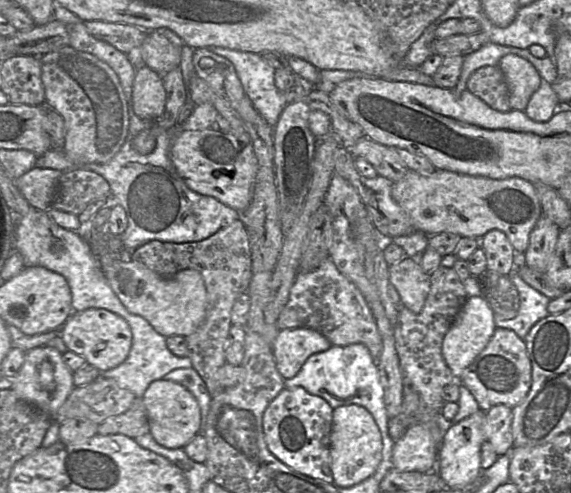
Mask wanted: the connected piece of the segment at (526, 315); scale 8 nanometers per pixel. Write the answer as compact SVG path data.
M511 273L510 279L519 294L519 310L511 320L496 321L496 328L514 331L524 340L529 330L540 319L549 315L547 307L550 298L528 285L517 273Z

